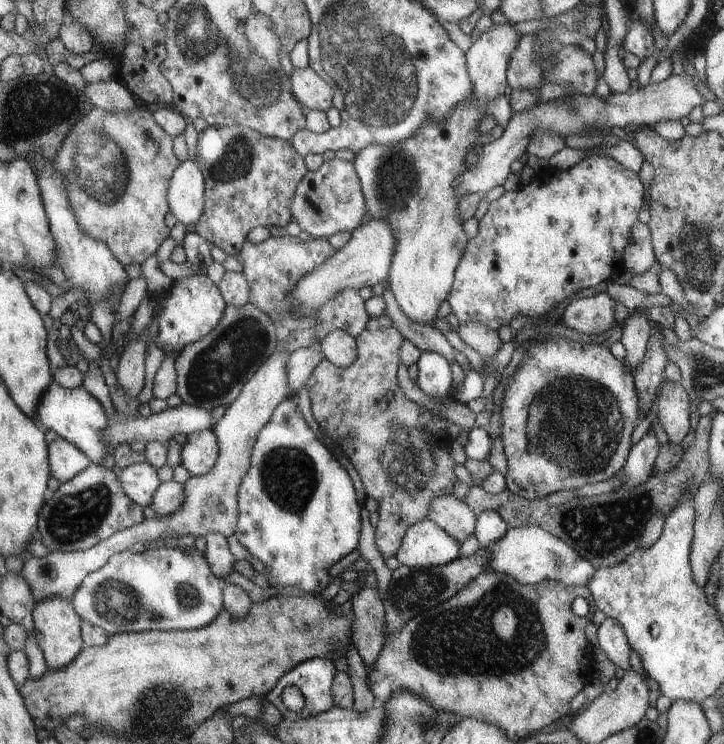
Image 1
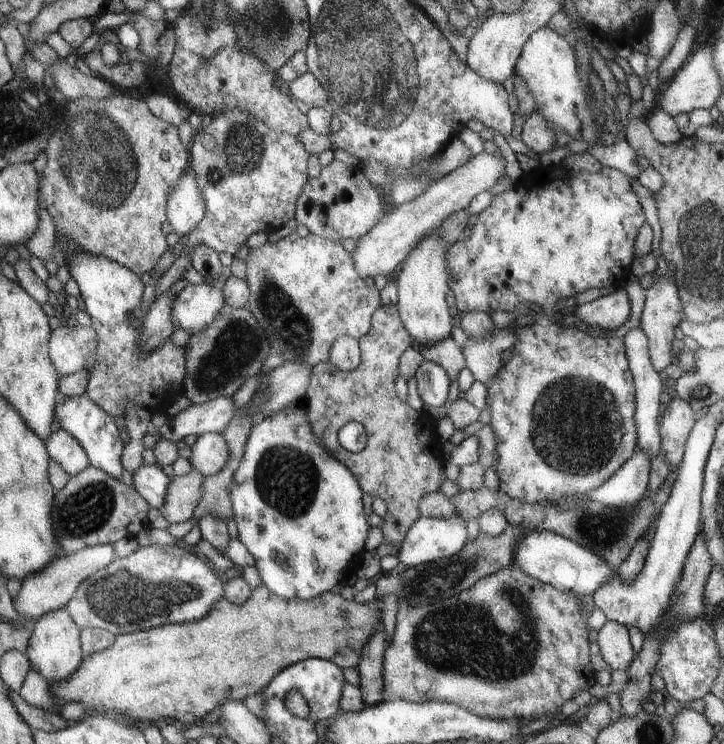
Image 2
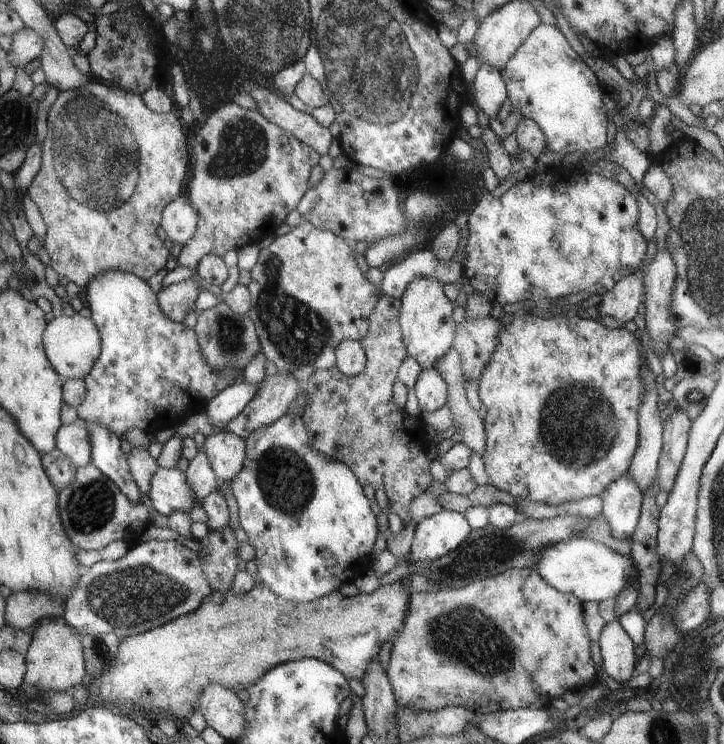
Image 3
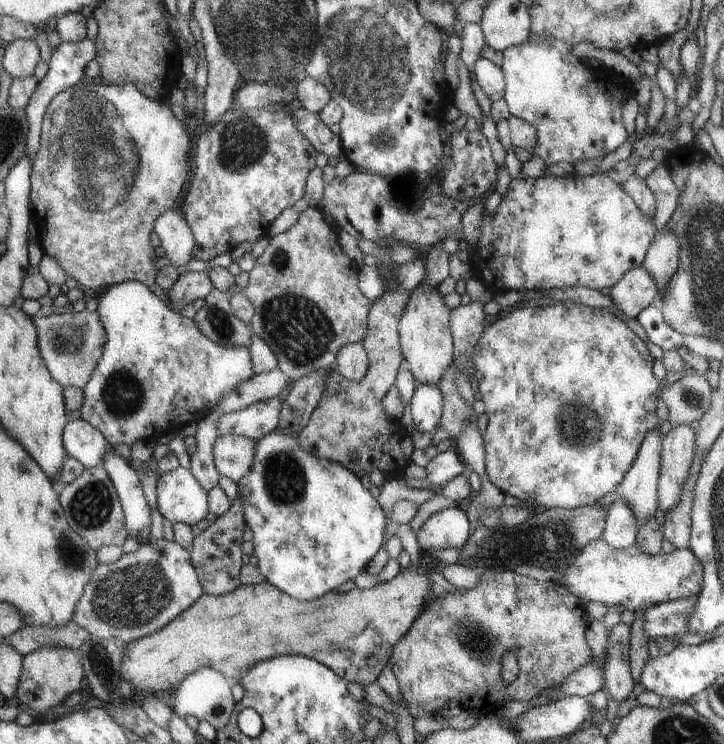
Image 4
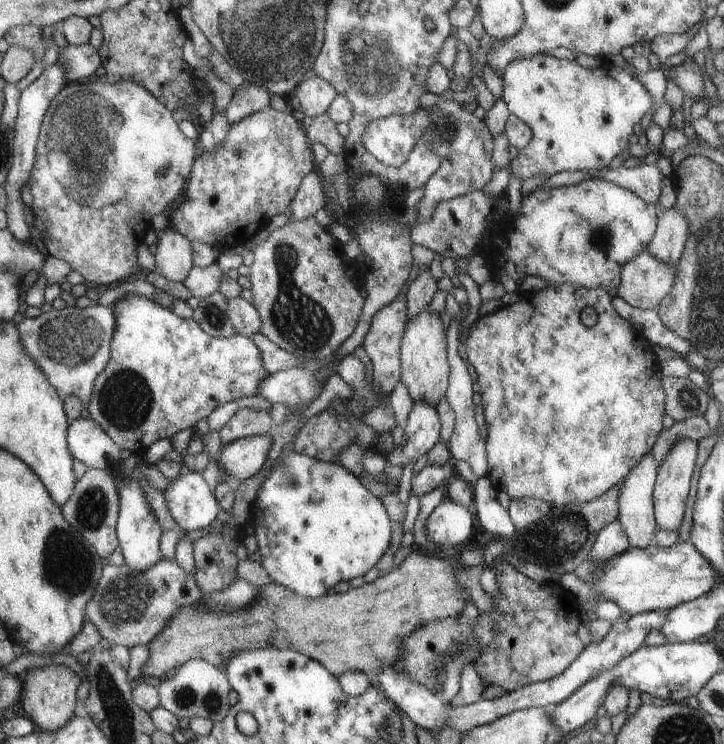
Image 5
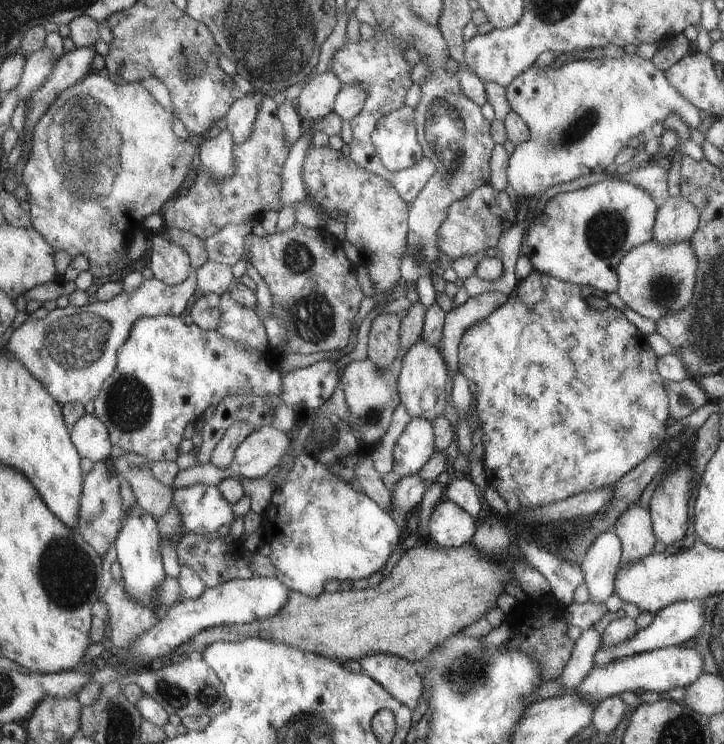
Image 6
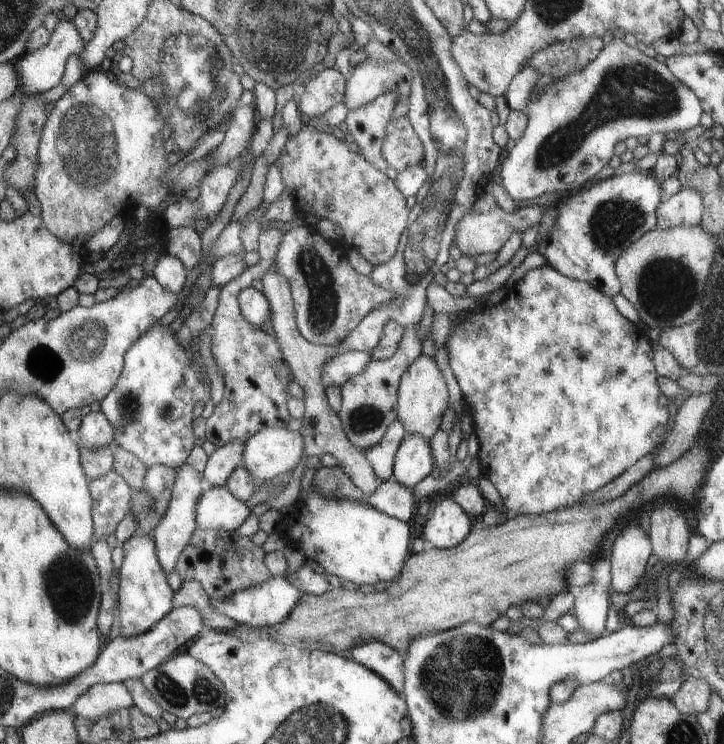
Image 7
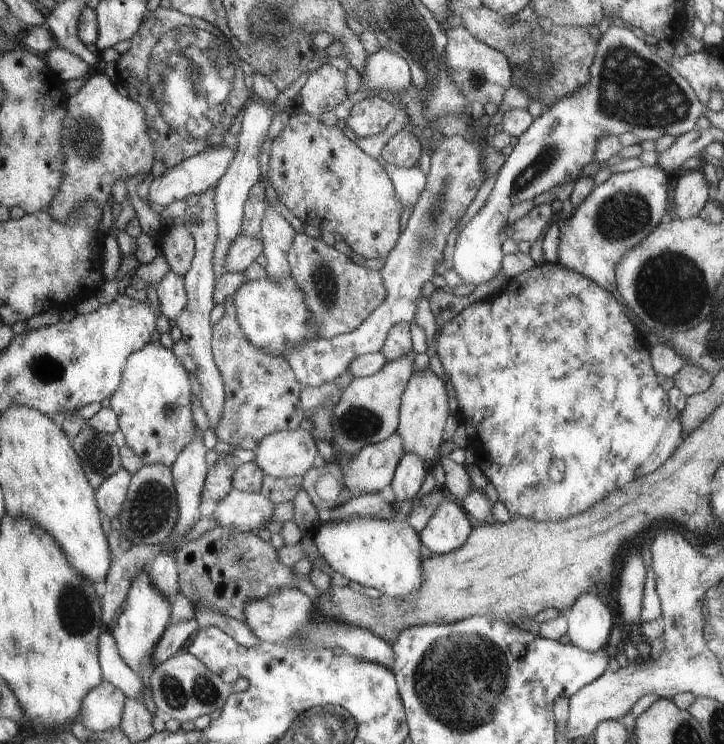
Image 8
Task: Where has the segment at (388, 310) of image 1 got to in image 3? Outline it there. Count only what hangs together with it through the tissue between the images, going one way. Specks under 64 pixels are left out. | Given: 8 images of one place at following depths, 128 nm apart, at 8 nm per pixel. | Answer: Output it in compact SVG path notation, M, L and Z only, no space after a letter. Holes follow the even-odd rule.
M450 350L448 356L438 362L435 370L440 372L448 387L447 404L453 415L452 426L463 436L463 443L475 455L481 456L486 441L484 422L468 401L467 383L456 350Z

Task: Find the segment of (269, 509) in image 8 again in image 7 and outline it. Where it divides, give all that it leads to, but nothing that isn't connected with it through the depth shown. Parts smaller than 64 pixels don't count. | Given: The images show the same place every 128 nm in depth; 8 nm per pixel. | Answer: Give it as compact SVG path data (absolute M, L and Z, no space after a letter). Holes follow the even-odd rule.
M226 485L205 487L198 500L196 522L198 528L235 532L252 512L246 501L236 498Z

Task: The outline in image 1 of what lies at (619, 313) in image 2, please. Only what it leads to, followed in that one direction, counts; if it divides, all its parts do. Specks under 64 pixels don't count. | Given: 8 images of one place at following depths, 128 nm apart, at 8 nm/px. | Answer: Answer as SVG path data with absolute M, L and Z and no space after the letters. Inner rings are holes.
M607 293L574 299L560 316L560 322L588 336L610 332L616 325L615 302Z

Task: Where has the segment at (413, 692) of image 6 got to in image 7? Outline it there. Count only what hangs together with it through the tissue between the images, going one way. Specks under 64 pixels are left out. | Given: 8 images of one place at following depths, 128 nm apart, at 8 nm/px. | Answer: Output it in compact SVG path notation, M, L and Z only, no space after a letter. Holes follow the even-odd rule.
M378 640L360 642L350 648L352 658L378 673L404 698L404 655Z

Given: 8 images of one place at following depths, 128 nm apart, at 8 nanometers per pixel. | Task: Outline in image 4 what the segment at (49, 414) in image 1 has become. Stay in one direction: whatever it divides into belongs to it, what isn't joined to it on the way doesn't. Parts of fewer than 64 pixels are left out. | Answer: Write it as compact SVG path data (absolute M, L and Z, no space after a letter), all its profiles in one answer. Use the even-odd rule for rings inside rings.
M108 452L101 464L106 473L110 474L118 495L121 496L121 506L125 512L126 532L140 541L140 546L150 542L151 507L142 489L139 474L133 469L132 463L119 454Z

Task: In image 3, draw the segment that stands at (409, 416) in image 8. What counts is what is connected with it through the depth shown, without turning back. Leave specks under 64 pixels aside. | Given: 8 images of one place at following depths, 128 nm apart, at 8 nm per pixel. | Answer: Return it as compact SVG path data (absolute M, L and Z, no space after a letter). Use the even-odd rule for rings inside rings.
M427 276L411 280L406 286L401 302L400 324L408 356L412 356L420 364L421 370L436 368L438 362L446 358L449 351L453 349L454 332L456 332L454 318L452 318L454 306L446 298L442 283L436 278Z

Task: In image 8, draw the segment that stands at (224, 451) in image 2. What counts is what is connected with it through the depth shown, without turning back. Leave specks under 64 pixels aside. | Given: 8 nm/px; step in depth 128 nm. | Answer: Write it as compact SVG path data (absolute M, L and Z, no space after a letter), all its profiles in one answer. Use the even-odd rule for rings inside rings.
M296 429L268 434L254 452L262 472L280 479L304 476L313 467L318 450L310 432Z

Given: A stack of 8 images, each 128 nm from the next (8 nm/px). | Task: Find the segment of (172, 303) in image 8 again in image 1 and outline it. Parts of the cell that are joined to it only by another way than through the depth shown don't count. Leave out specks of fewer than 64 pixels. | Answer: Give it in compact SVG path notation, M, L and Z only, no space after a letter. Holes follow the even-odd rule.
M190 158L182 161L170 181L168 199L172 214L187 227L193 226L202 216L204 193L205 178L199 164Z

